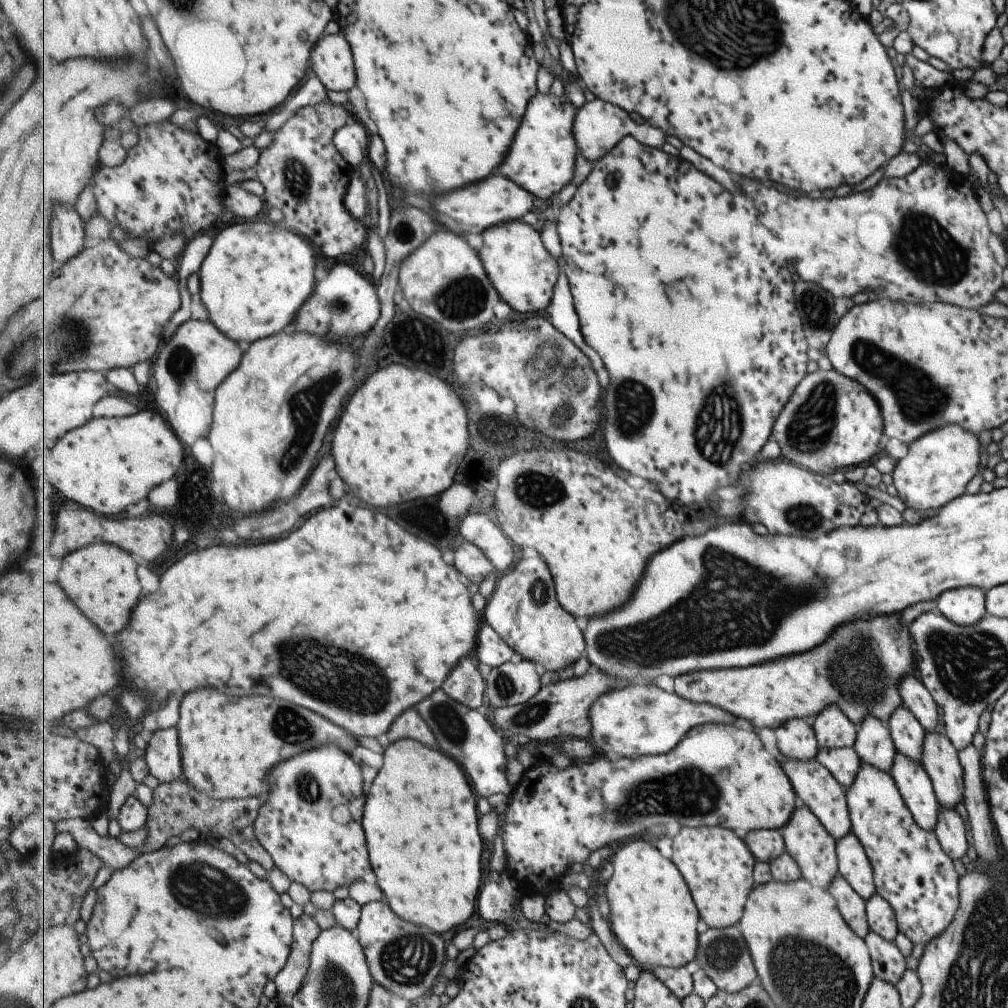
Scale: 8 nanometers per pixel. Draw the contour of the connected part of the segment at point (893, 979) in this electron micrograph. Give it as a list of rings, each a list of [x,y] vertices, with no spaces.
[[[873,931],[864,936],[870,956],[870,965],[874,977],[895,985],[905,968],[905,959],[894,941],[881,938]]]

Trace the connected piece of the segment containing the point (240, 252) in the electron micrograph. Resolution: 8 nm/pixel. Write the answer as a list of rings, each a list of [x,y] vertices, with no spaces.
[[[243,222],[243,224],[226,224],[225,227],[219,229],[219,232],[223,232],[223,236],[219,234],[217,240],[214,240],[213,246],[206,256],[205,262],[202,264],[201,270],[199,272],[201,282],[200,282],[200,296],[201,300],[208,310],[208,319],[218,326],[218,329],[225,335],[232,338],[236,343],[238,342],[249,342],[253,344],[254,342],[260,341],[261,339],[270,337],[271,335],[281,333],[282,331],[289,330],[291,327],[291,322],[295,320],[299,308],[301,308],[308,298],[313,294],[316,282],[315,282],[315,250],[313,246],[303,240],[300,234],[295,231],[289,230],[286,226],[285,228],[279,228],[274,222]]]

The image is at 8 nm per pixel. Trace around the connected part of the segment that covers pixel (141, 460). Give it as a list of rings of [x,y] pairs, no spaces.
[[[145,410],[126,417],[94,417],[87,425],[72,430],[53,444],[49,460],[47,456],[39,456],[39,460],[33,460],[31,474],[33,474],[33,480],[39,480],[39,482],[49,480],[67,498],[75,500],[73,505],[89,507],[107,517],[121,517],[127,506],[139,504],[141,500],[149,496],[149,492],[155,486],[171,480],[183,460],[185,460],[185,448],[171,424],[165,422],[165,418],[158,410],[156,412]]]

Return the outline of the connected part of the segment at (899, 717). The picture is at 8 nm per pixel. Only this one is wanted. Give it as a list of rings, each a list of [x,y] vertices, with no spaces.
[[[901,704],[891,712],[886,723],[897,752],[903,753],[908,759],[919,761],[926,732],[913,713]]]

